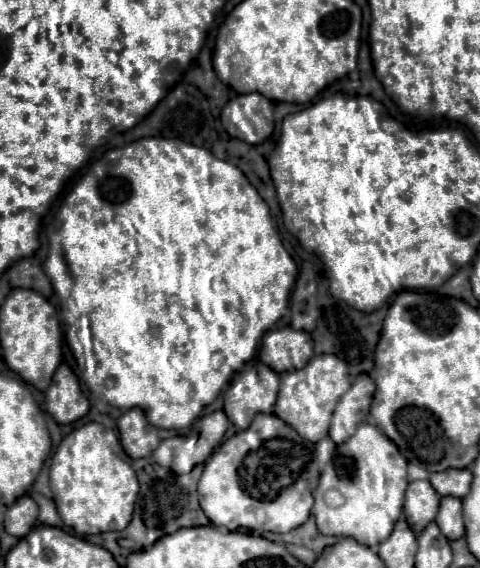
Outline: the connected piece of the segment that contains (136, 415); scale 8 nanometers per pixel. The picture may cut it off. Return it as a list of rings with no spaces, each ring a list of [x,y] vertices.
[[[139,408],[127,410],[117,420],[121,446],[131,458],[145,458],[159,446],[157,428],[153,428]]]

